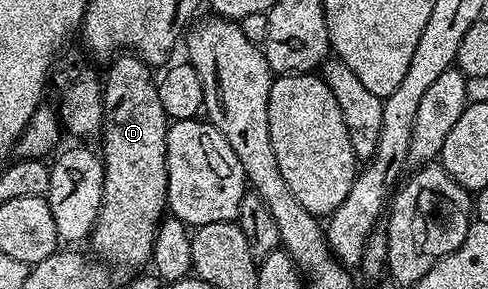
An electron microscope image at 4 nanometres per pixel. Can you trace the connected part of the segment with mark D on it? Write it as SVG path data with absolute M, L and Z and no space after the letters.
M119 53L109 60L106 75L104 71L104 90L102 93L102 130L100 132L100 140L102 139L102 151L100 150L100 158L102 168L104 169L104 197L100 205L100 213L94 222L94 229L88 236L88 243L94 246L93 254L95 256L103 255L106 259L115 259L122 267L138 267L134 269L142 269L142 267L151 262L154 254L154 238L158 232L158 224L162 222L167 214L166 190L168 189L168 165L166 164L166 128L168 120L164 113L164 105L160 105L160 93L156 82L155 72L149 63L145 63L139 55L133 53Z

